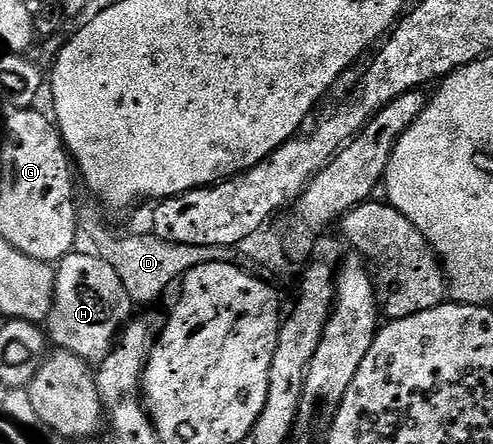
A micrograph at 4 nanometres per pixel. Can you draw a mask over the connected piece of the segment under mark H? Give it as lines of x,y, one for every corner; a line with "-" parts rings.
75,251
56,265
57,281
53,309
49,311
47,336
63,352
90,362
100,362
117,343
122,328
134,315
135,303
124,289
118,274
107,262

